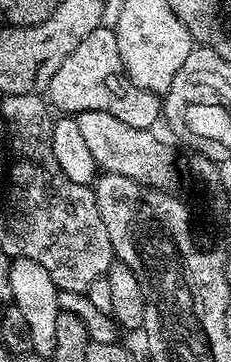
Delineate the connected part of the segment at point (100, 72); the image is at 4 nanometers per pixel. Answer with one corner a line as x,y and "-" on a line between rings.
110,25
92,29
92,33
88,33
88,37
68,53
60,69
56,69
56,77
52,77
48,102
55,112
70,117
100,109
104,113
112,113
112,117
120,117
120,121
124,121
124,125
132,125
132,129
145,131
151,130
155,126
153,123
163,118
163,100
156,93
137,87
122,70
116,33

